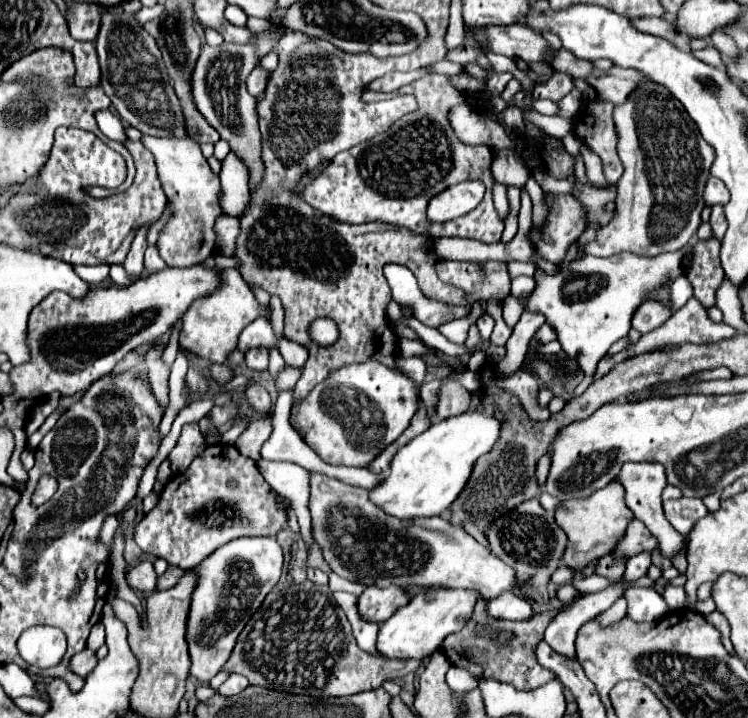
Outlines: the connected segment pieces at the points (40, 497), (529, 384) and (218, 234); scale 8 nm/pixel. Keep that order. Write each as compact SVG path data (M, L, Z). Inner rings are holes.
M43 475L39 480L39 485L33 493L33 505L40 506L46 503L58 489L58 482L51 475Z
M517 371L517 373L509 375L509 377L501 377L499 385L519 397L519 401L523 403L527 415L529 415L533 421L547 421L547 419L549 419L549 415L551 415L549 409L541 409L541 407L537 405L539 379L533 379L533 373Z
M221 213L215 219L213 231L215 231L215 247L217 247L217 251L231 257L233 249L235 249L235 237L237 237L237 231L239 231L239 221L235 217L229 217L229 215Z

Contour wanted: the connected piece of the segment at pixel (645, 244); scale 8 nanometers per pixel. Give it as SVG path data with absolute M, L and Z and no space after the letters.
M647 83L633 91L625 107L615 109L613 119L619 133L617 153L625 167L617 181L617 215L597 231L595 241L585 247L585 253L609 257L631 251L655 257L687 247L701 225L701 211L705 207L703 187L715 159L711 145L699 135L679 99L665 87L659 87L659 83Z

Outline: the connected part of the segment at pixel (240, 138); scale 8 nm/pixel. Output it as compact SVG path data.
M277 33L271 35L255 35L253 45L221 45L215 49L209 45L203 45L199 61L195 65L195 73L191 77L193 83L193 97L203 113L203 117L219 131L221 139L229 141L231 149L245 159L249 167L249 187L255 189L261 173L263 173L263 163L261 163L261 133L257 127L257 111L255 111L255 97L249 95L245 87L245 79L255 67L257 59L269 53L273 41L277 39Z

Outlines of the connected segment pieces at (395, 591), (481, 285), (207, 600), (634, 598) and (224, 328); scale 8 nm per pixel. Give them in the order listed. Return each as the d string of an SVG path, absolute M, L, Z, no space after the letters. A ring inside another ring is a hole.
M367 587L359 599L357 599L357 609L361 619L369 623L383 623L387 621L399 607L409 603L409 595L401 587Z
M447 260L437 263L437 275L439 279L443 279L445 283L457 285L463 291L467 291L469 299L477 301L477 299L505 299L509 295L509 273L507 273L507 265L505 263L497 263L497 261L472 262ZM479 267L485 269L485 273L479 271Z
M241 537L213 551L199 567L197 589L193 593L187 643L191 653L191 675L209 683L229 659L239 633L249 617L259 609L265 595L277 585L283 567L283 549L275 537Z
M629 587L623 597L627 599L629 617L637 623L655 621L663 613L667 613L667 605L663 597L653 587Z
M237 269L223 271L223 287L215 291L215 295L207 295L207 299L199 299L199 303L191 303L191 311L183 315L183 329L179 333L179 343L187 351L197 353L203 359L211 359L213 363L223 363L225 355L235 349L237 335L245 325L249 325L259 315L269 317L269 307L263 309L249 285L241 279Z

